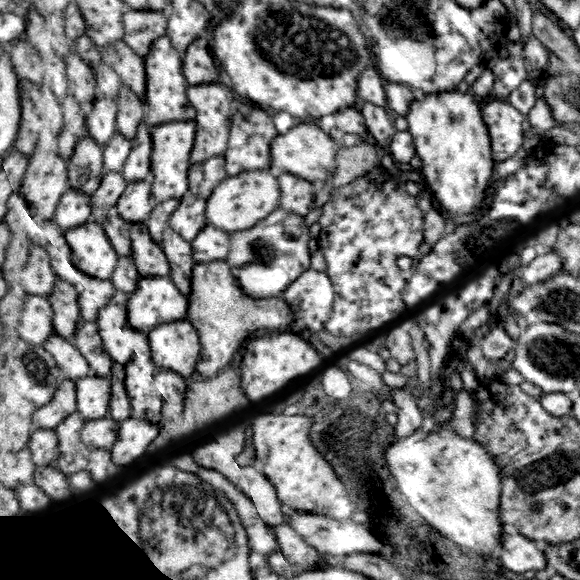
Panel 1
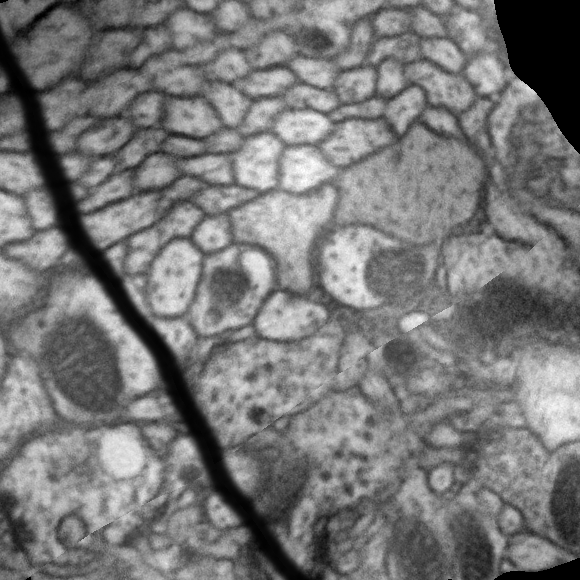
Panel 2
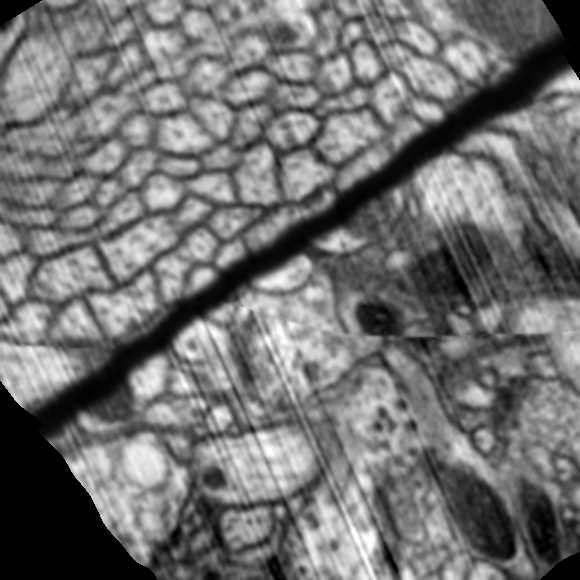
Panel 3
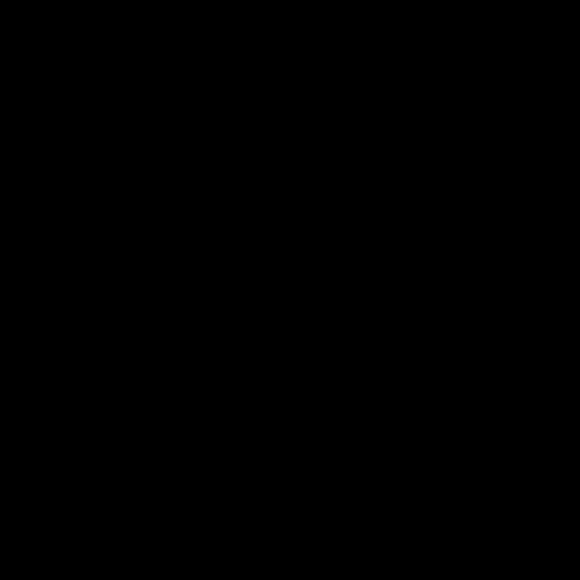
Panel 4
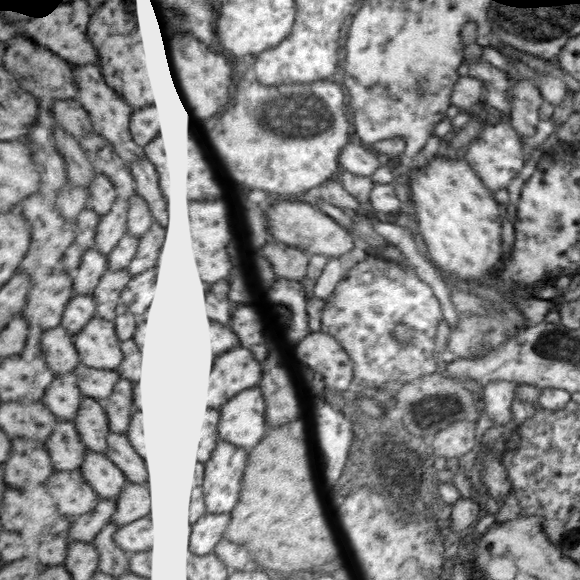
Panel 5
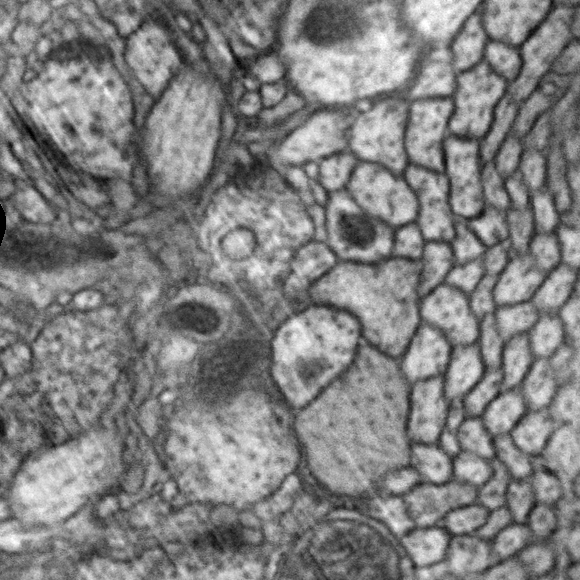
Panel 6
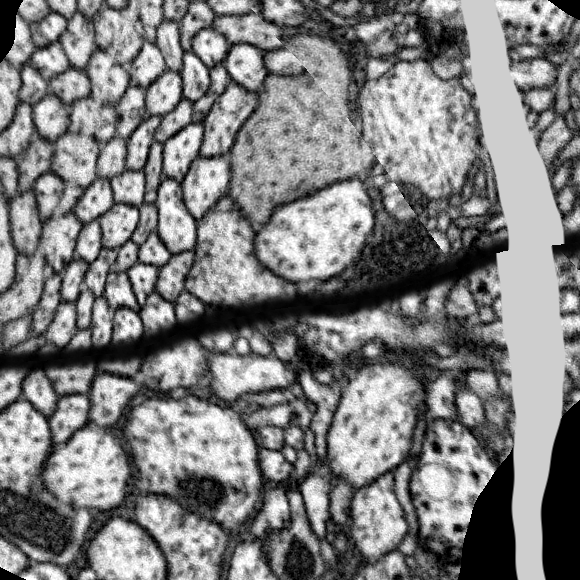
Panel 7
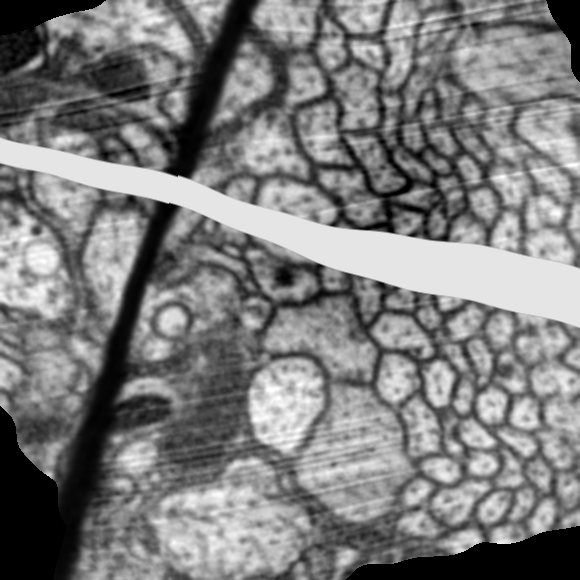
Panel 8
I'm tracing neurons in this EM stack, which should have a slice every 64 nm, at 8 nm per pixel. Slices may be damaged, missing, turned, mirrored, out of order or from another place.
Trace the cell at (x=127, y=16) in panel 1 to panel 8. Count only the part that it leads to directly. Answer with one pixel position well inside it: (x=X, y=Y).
(x=370, y=54)

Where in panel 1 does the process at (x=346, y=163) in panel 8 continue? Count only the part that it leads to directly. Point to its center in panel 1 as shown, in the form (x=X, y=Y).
(x=214, y=104)

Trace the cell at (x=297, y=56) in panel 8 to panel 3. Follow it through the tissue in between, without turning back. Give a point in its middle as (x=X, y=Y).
(x=76, y=322)

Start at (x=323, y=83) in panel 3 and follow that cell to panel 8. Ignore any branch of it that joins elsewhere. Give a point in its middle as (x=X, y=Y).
(x=471, y=433)

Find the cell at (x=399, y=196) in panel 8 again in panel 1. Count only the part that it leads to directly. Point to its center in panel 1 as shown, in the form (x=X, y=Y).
(x=134, y=207)

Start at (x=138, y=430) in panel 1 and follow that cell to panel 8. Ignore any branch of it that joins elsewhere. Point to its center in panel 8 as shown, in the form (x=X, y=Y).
(x=444, y=471)

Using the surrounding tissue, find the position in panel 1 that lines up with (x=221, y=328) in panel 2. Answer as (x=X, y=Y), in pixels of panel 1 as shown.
(x=304, y=240)

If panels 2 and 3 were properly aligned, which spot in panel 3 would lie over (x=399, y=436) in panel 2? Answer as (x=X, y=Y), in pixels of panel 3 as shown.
(x=433, y=401)

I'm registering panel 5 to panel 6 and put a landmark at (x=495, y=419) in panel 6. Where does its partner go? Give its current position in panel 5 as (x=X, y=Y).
(x=115, y=487)

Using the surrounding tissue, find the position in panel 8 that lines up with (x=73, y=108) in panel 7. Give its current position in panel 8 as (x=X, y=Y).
(x=568, y=335)

